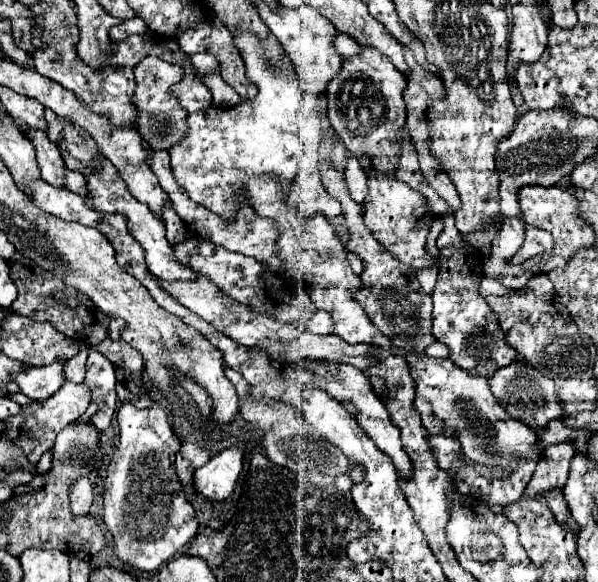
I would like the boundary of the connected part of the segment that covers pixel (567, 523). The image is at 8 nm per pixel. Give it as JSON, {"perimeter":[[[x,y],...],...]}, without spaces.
{"perimeter":[[[553,488],[553,490],[545,492],[545,500],[547,500],[547,506],[549,506],[549,510],[553,512],[555,520],[561,522],[561,524],[563,524],[569,532],[573,532],[575,538],[577,538],[581,528],[579,528],[579,524],[571,518],[571,510],[569,510],[569,506],[567,506],[567,502],[565,502],[563,490],[561,490],[561,488]]]}

